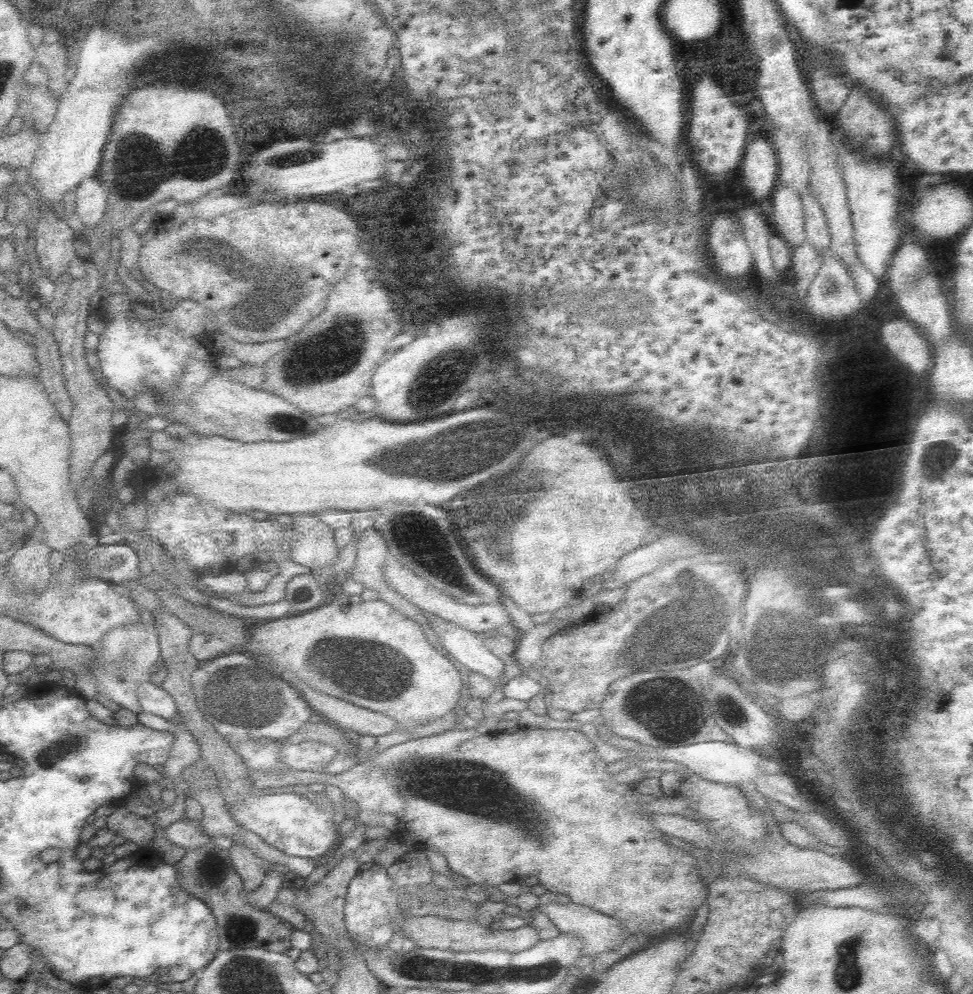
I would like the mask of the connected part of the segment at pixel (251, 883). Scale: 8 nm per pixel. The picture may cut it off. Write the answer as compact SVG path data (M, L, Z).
M234 842L230 851L230 860L236 872L240 875L244 890L247 893L260 888L266 876L267 861L256 856L245 844Z

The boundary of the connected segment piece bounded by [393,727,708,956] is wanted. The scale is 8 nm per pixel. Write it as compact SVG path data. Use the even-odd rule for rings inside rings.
M520 727L518 732L504 734L504 732L494 732L494 734L481 734L464 740L456 752L448 756L438 756L438 758L416 758L408 760L398 768L398 792L403 800L403 805L396 813L397 828L394 835L400 837L410 837L415 845L430 849L438 854L442 854L448 862L447 871L459 874L468 878L471 883L498 886L503 882L514 882L518 879L534 875L546 890L555 894L562 893L570 897L572 902L584 905L606 916L611 916L621 923L624 944L628 947L620 949L621 956L630 953L636 947L635 935L643 934L644 942L651 942L654 939L669 938L670 933L675 933L685 929L693 920L696 910L706 902L708 887L705 885L697 873L698 861L694 860L692 853L684 854L680 848L670 846L662 833L652 826L650 814L640 812L636 806L636 800L632 792L624 786L618 784L613 777L606 772L606 764L603 759L596 756L595 739L580 734L580 730L542 730L542 728Z

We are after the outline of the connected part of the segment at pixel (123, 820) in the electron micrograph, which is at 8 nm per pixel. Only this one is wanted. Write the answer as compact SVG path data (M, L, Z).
M123 807L116 808L106 817L105 828L114 830L116 836L135 842L139 847L147 846L154 839L153 820L136 815Z

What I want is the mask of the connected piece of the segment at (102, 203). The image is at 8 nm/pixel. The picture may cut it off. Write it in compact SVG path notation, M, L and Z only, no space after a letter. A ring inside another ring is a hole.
M86 178L75 190L75 216L83 222L83 227L92 229L102 220L107 207L107 190L98 178Z

